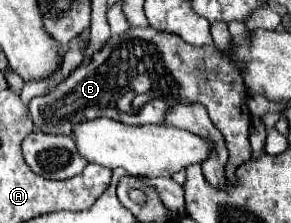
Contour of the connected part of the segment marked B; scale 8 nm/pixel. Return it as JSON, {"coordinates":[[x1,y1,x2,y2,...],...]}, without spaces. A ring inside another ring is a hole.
{"coordinates":[[133,26,121,36,111,36,99,52,93,52,87,62,77,66,47,94,35,96,29,112,37,130,71,136,75,124,103,116,131,126,159,124,171,104,187,100,199,100,207,108,211,122,221,130,229,150,227,178,235,182,235,170,253,156,249,141,251,114,239,70,213,44,195,48,179,36,153,26],[151,76,155,76,155,82]]}

